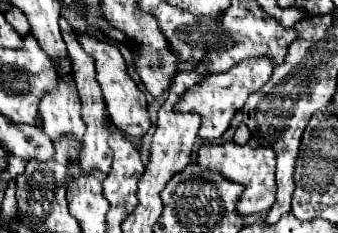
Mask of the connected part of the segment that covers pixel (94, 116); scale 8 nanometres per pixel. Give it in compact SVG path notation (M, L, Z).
M59 19L59 27L61 27L61 33L63 33L63 39L65 39L65 45L67 45L67 51L69 51L69 59L73 59L73 67L77 67L75 71L75 79L77 79L77 91L79 91L79 97L81 99L81 115L85 119L86 132L85 137L82 139L82 147L80 150L81 169L85 173L89 173L91 169L101 169L105 173L109 173L109 163L111 163L111 151L109 151L109 131L107 130L107 123L109 122L109 115L105 111L105 101L95 79L95 63L89 55L85 55L83 47L77 43L75 39L75 31L73 27L65 21L65 19Z

